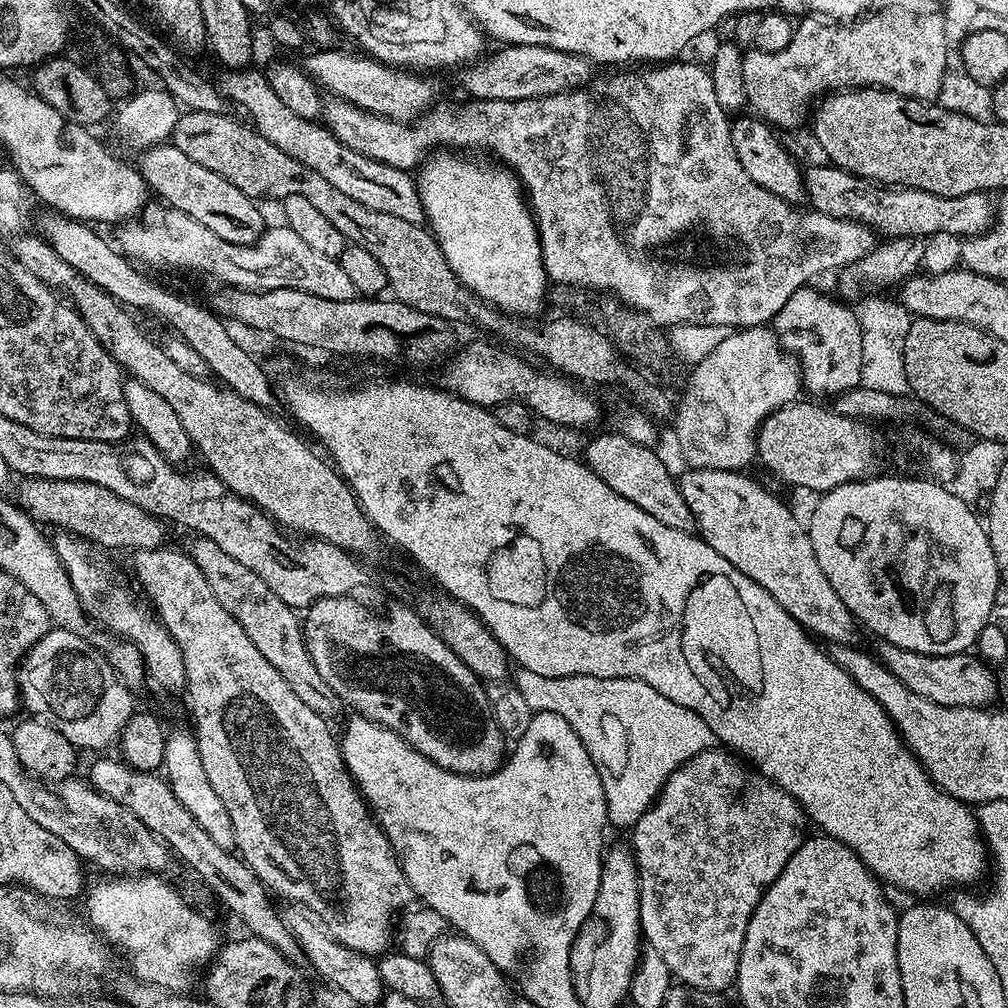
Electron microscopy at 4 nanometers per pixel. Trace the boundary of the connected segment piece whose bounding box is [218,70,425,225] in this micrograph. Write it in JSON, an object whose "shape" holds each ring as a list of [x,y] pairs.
{"shape":[[[228,70],[224,77],[218,80],[218,87],[232,101],[237,109],[248,111],[247,119],[255,129],[269,139],[278,149],[284,151],[290,158],[297,159],[310,170],[316,170],[326,178],[327,182],[337,190],[342,190],[347,197],[362,202],[373,210],[394,214],[395,217],[407,222],[423,225],[425,223],[422,198],[416,189],[416,182],[411,171],[394,166],[386,166],[374,158],[366,158],[358,154],[358,150],[350,150],[323,123],[298,118],[294,110],[289,110],[282,103],[282,98],[274,94],[267,75],[263,71]]]}

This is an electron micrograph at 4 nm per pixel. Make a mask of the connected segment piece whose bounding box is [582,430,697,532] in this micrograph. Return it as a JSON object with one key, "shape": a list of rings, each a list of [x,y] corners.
{"shape":[[[609,430],[605,436],[596,436],[585,446],[582,460],[612,490],[618,490],[622,498],[630,498],[634,506],[642,506],[642,510],[658,518],[658,522],[666,522],[666,526],[674,526],[683,532],[692,532],[697,527],[696,518],[686,506],[686,498],[682,498],[677,477],[674,472],[672,476],[671,470],[664,465],[663,458],[656,450],[646,444],[630,442],[630,438]]]}

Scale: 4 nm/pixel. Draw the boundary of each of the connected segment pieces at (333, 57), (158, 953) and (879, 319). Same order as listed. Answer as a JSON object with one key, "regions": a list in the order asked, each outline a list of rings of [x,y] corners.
{"regions":[[[[316,50],[316,53],[306,63],[306,70],[315,81],[321,84],[323,89],[329,88],[329,93],[341,100],[349,100],[354,106],[358,106],[367,112],[373,112],[379,116],[385,116],[391,120],[411,122],[424,115],[429,108],[433,107],[437,99],[436,88],[428,80],[423,80],[423,75],[411,74],[406,70],[397,70],[375,58],[363,58],[350,56],[344,52],[332,52],[336,50]]],[[[120,874],[115,878],[100,878],[88,898],[88,920],[99,935],[109,945],[117,944],[126,949],[131,975],[167,988],[169,992],[187,993],[192,984],[192,971],[203,969],[216,955],[217,948],[222,943],[216,924],[208,916],[203,916],[196,908],[191,908],[180,897],[180,892],[172,884],[164,881],[160,874]]],[[[861,299],[855,313],[862,327],[862,374],[859,385],[866,389],[893,392],[905,383],[904,344],[913,316],[897,299]]]]}

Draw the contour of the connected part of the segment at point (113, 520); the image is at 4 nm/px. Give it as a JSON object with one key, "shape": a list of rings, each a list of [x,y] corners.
{"shape":[[[37,476],[21,479],[19,483],[20,507],[41,525],[57,524],[57,529],[71,532],[93,545],[101,544],[104,548],[132,548],[141,552],[159,548],[165,543],[165,521],[159,516],[151,516],[142,510],[142,506],[134,506],[134,502],[126,502],[126,498],[118,498],[118,494],[106,490],[106,486]]]}

